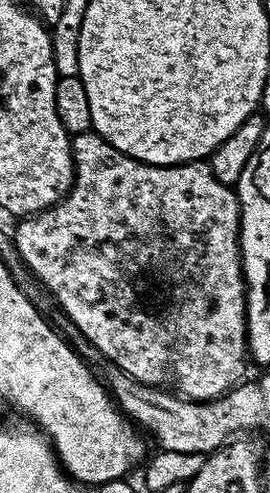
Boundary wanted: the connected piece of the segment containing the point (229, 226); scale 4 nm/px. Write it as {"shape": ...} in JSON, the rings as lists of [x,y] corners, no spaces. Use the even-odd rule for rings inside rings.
{"shape":[[[90,130],[81,135],[71,136],[72,140],[72,188],[64,200],[54,204],[50,209],[39,211],[36,215],[21,218],[16,227],[16,251],[20,259],[32,270],[41,285],[56,298],[64,315],[84,334],[84,339],[96,350],[97,356],[104,356],[122,372],[136,378],[138,382],[156,388],[171,389],[177,396],[188,400],[216,399],[235,387],[245,378],[244,359],[249,358],[248,318],[246,317],[246,301],[244,300],[244,272],[240,270],[240,201],[231,187],[222,185],[218,177],[214,177],[211,166],[207,162],[177,163],[175,167],[159,167],[153,163],[143,163],[110,145]],[[153,271],[160,275],[164,283],[169,283],[168,291],[172,296],[164,307],[164,319],[159,319],[152,311],[147,311],[142,304],[136,303],[136,294],[140,291],[140,278]]]}

